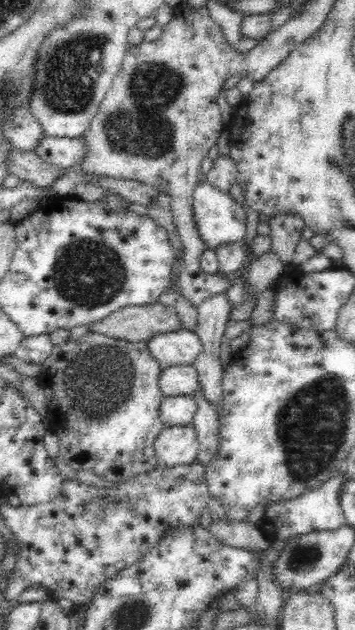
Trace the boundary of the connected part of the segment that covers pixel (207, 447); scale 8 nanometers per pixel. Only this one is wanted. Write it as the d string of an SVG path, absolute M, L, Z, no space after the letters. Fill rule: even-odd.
M200 384L189 396L195 400L195 413L193 413L191 425L195 428L197 440L199 440L196 461L207 463L217 455L217 412L207 401Z

